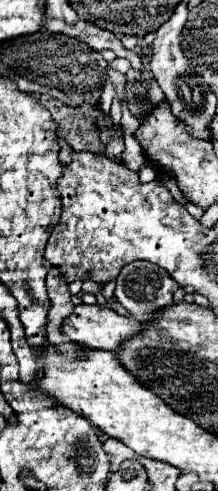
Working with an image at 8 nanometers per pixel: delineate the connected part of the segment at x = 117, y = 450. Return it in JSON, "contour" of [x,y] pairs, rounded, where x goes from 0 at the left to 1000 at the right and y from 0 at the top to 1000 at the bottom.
{"contour":[[[495,894],[495,898],[477,902],[477,919],[486,919],[495,931],[505,931],[514,959],[532,959],[560,939],[578,939],[578,935],[624,935],[624,923],[606,923],[560,898],[532,898],[532,894]]]}

